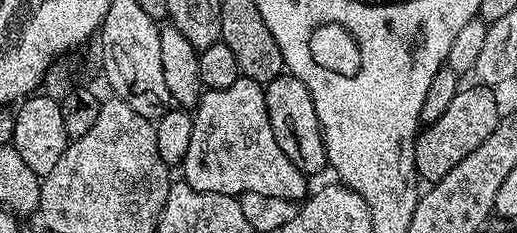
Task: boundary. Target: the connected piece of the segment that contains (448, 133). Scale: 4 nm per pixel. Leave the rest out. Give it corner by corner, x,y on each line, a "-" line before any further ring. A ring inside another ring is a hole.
471,83
468,89
467,86
460,88
459,93
453,95
453,103
449,103
449,108
441,114
441,119
426,126
415,138
415,171
424,182
434,183
443,179
461,159
472,154
493,133
501,118
495,93
494,88
478,83

